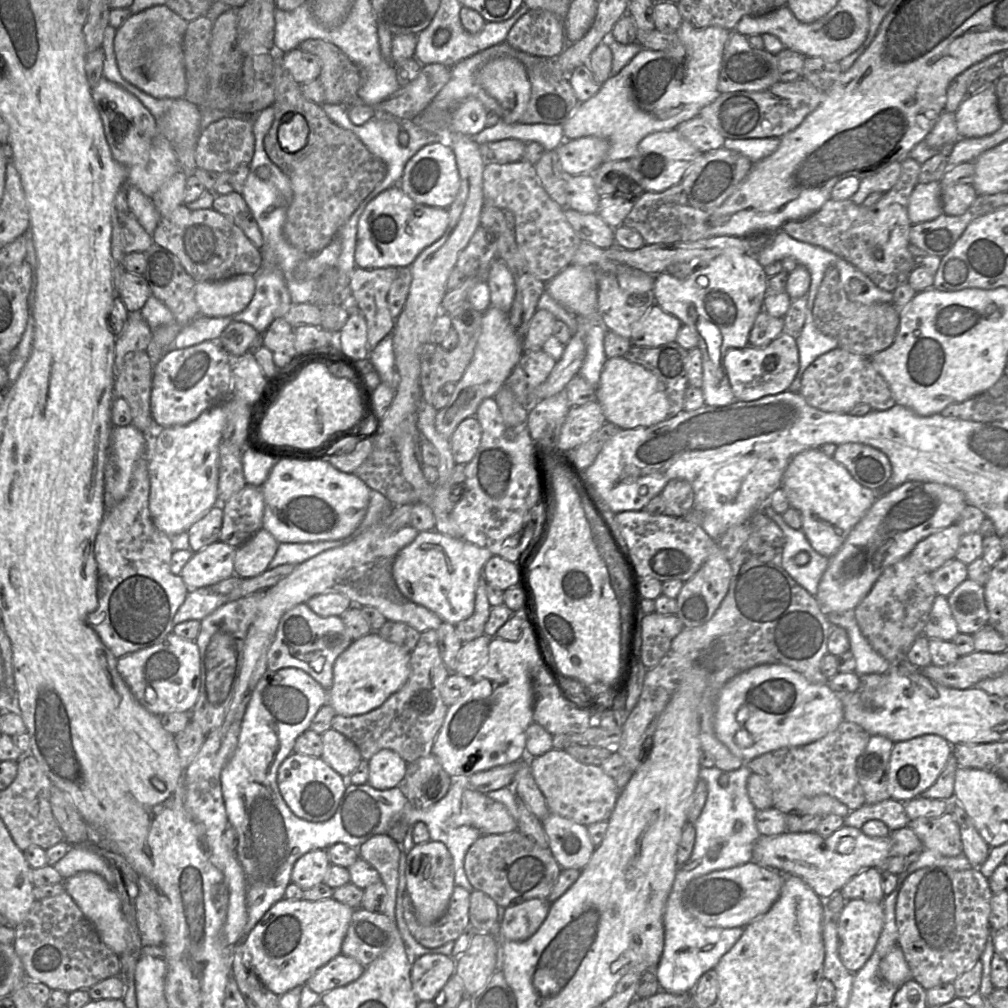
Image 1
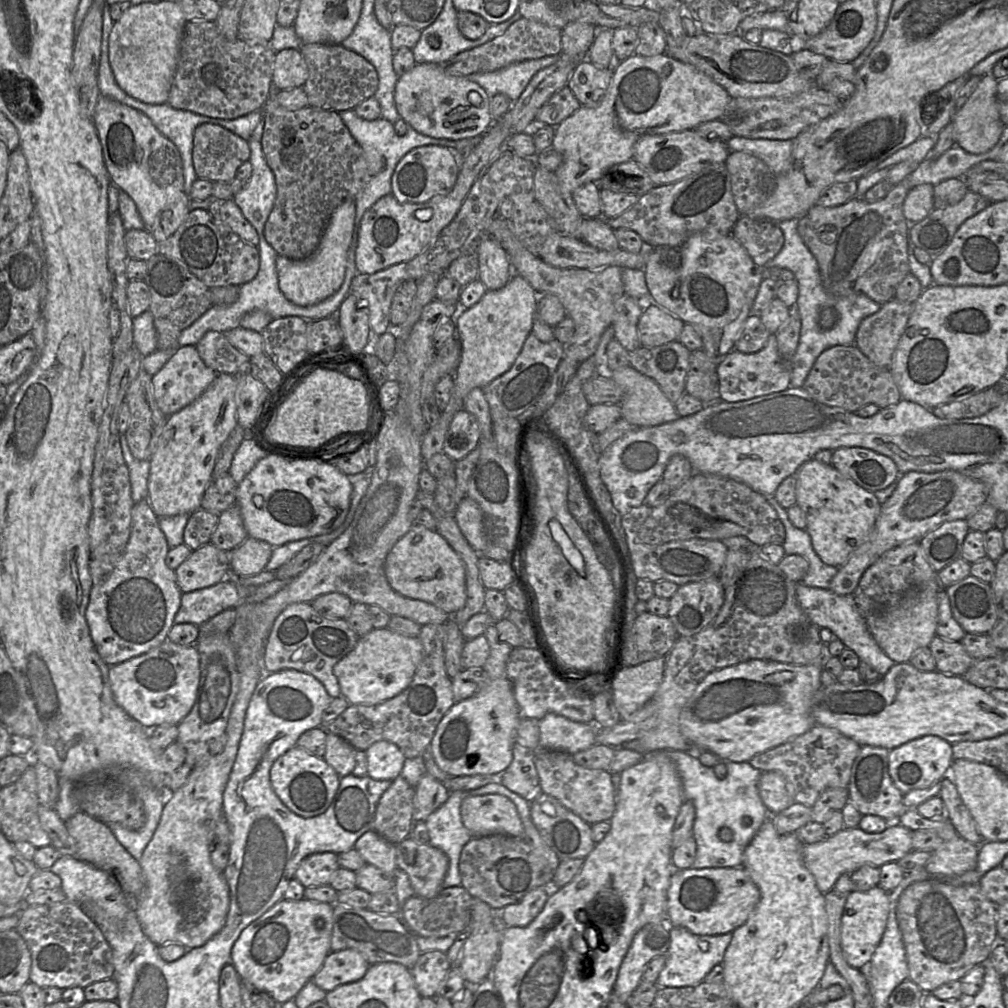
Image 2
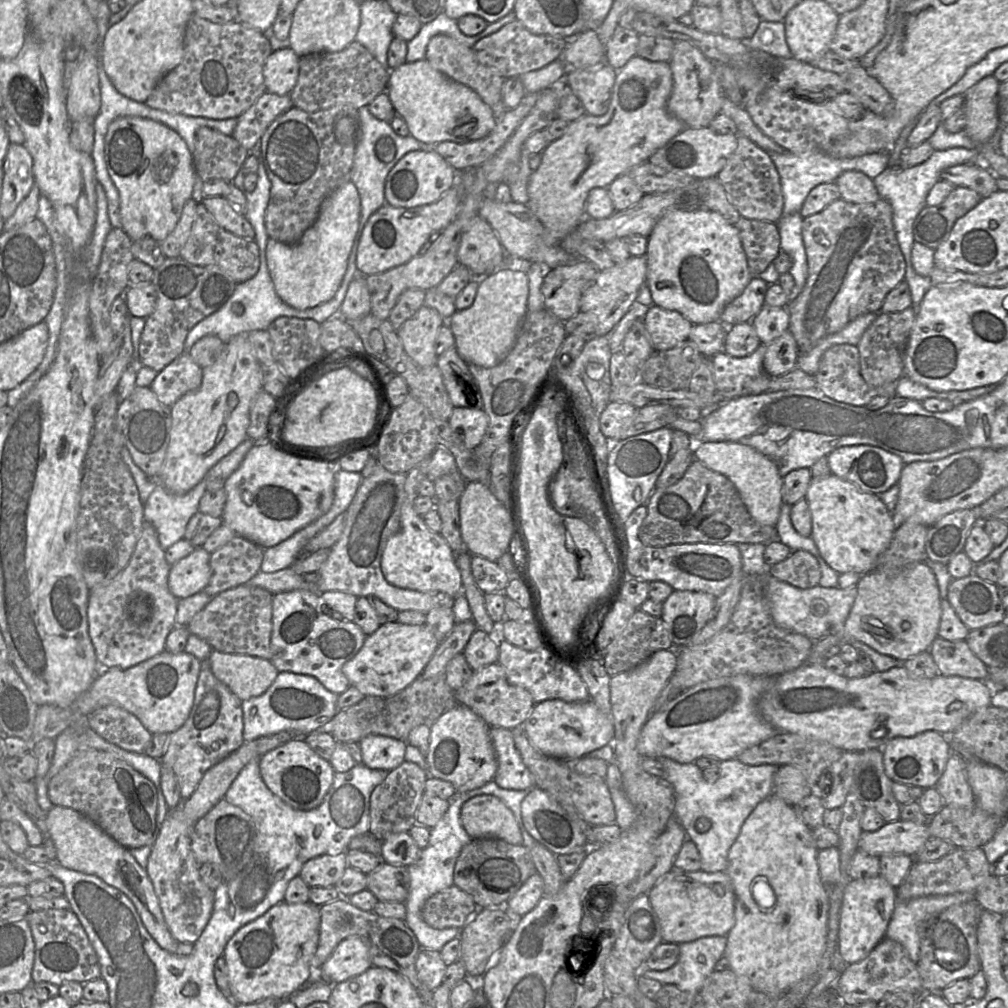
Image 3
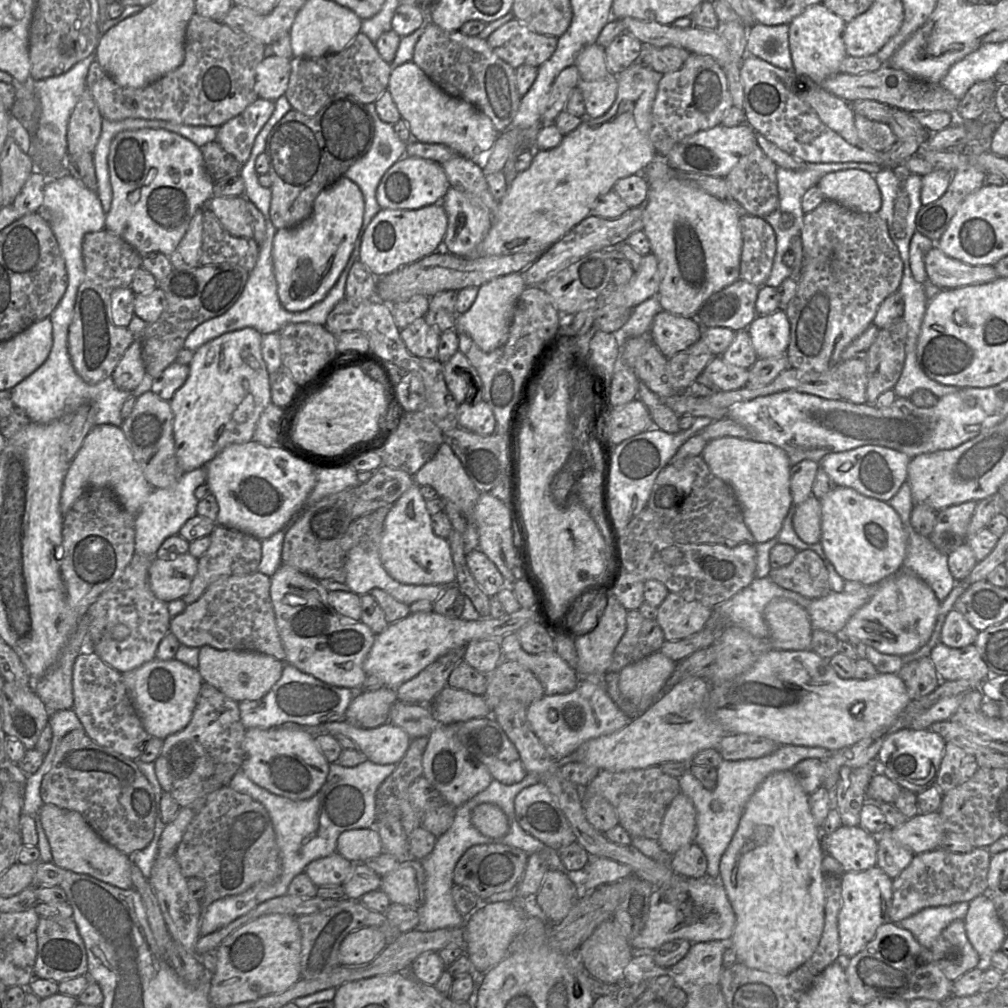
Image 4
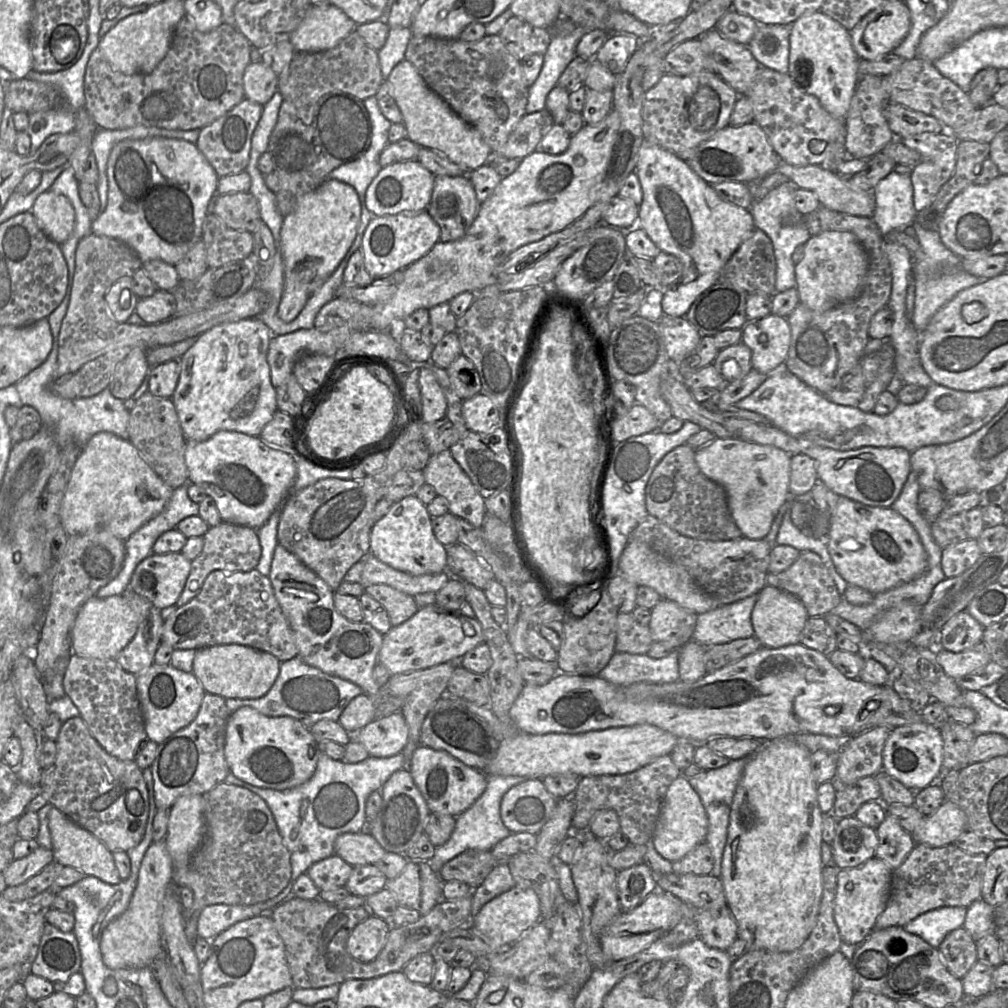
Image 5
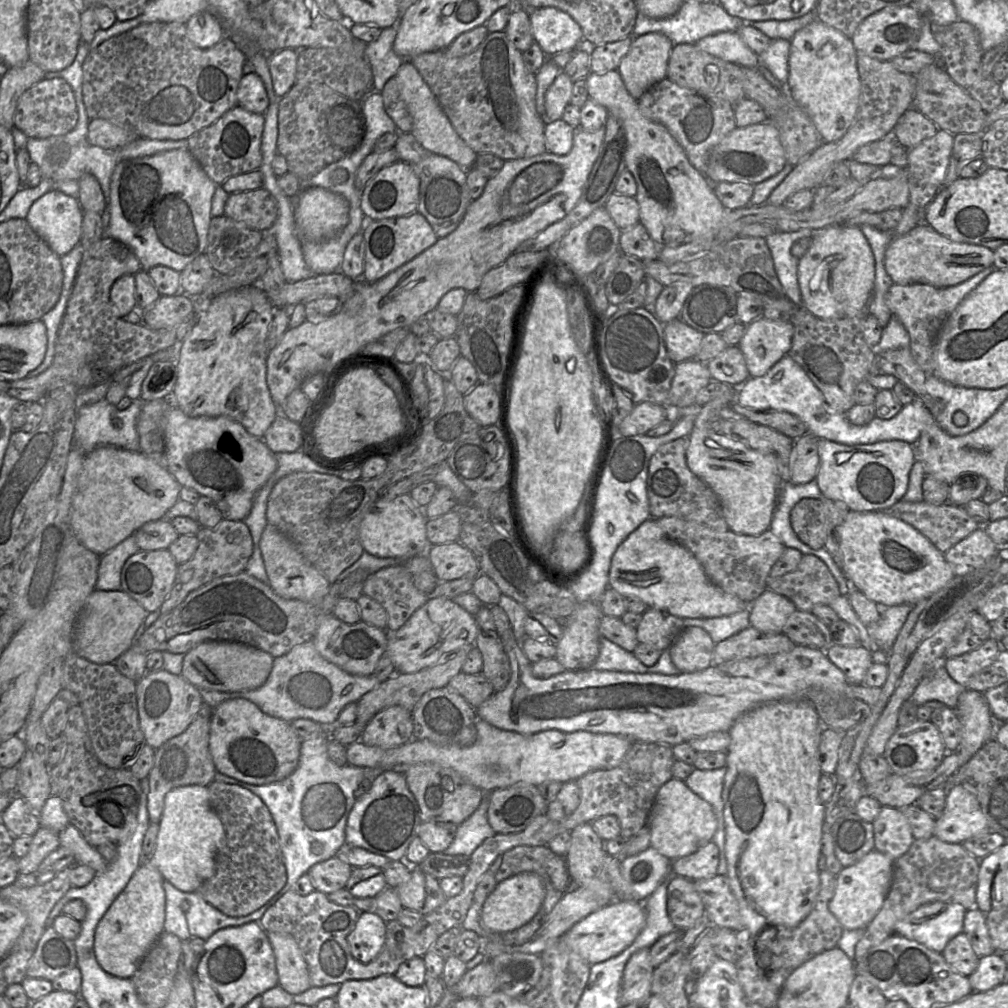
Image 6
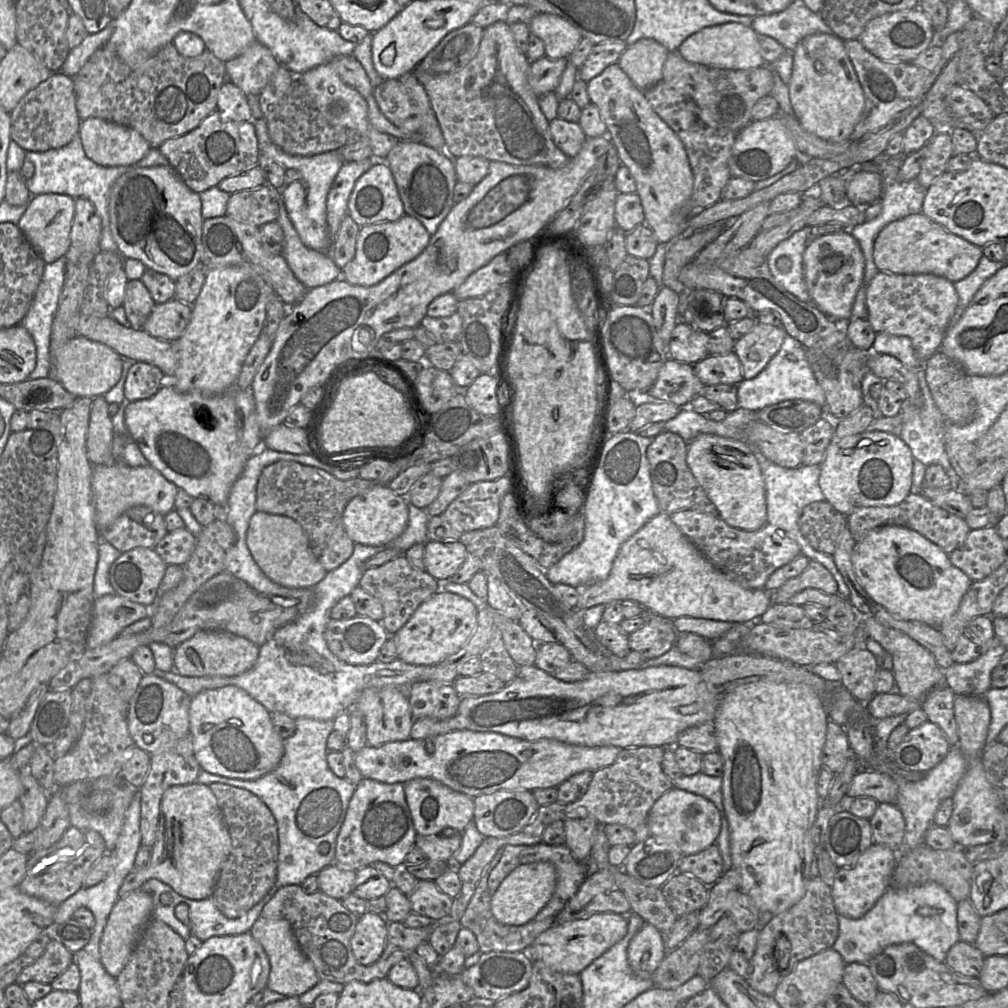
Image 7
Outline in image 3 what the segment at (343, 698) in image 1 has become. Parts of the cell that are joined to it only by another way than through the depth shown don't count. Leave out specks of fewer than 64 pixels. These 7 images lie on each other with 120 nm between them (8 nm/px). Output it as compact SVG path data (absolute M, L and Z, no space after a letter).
M386 623L366 637L359 652L343 664L342 671L350 685L356 687L365 697L388 698L404 690L420 676L439 645L440 642L426 623Z

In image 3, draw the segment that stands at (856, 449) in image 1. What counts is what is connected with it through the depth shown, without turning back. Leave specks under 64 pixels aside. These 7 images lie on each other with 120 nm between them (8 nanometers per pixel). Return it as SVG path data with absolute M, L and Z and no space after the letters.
M871 445L840 447L827 458L831 474L856 484L862 491L876 495L889 490L899 482L905 465L898 455Z

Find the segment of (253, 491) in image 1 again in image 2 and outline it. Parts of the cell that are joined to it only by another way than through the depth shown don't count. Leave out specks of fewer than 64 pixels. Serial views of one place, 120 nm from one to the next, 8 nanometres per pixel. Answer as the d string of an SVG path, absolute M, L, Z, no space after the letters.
M234 504L219 514L210 543L226 552L232 552L248 538L239 507Z

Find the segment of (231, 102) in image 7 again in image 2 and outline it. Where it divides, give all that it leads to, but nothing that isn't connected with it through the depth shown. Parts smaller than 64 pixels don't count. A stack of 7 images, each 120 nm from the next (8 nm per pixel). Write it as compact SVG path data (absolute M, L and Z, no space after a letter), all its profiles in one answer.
M288 48L275 54L272 83L280 90L303 86L308 67L299 49Z

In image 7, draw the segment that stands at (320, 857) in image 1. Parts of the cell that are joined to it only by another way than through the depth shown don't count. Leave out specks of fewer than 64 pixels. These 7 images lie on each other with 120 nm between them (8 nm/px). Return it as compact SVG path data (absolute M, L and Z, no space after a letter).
M332 863L317 873L319 890L330 897L342 900L352 893L356 872L357 870Z

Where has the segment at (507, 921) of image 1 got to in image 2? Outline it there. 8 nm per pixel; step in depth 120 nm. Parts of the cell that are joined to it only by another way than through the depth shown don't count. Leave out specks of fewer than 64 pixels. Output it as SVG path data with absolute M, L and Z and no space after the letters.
M538 887L527 893L518 903L503 909L503 923L508 927L525 927L544 908L552 888Z

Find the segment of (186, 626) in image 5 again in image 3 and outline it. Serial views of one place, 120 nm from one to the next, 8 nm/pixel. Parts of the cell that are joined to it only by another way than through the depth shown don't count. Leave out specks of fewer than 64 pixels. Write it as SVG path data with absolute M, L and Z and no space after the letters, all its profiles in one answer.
M247 584L228 589L213 596L187 629L190 635L206 641L216 651L271 660L272 597L269 591Z

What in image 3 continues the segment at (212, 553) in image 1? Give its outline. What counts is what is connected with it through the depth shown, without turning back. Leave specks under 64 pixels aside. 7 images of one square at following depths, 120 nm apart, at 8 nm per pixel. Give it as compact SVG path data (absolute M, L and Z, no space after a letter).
M195 548L190 555L170 567L168 588L177 599L184 599L203 592L210 581L210 553Z

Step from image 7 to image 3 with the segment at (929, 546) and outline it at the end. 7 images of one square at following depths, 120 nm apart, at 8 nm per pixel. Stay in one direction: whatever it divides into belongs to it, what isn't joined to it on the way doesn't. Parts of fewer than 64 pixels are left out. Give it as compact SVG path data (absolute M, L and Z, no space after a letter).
M830 474L825 477L812 477L805 499L812 517L811 538L825 562L839 574L854 572L864 575L872 571L897 528L891 512L879 496L862 491L856 484Z

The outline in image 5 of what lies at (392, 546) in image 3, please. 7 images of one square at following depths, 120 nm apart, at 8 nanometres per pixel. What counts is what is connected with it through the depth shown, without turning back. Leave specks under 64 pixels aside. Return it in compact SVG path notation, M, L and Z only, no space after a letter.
M415 495L393 503L371 528L370 553L392 568L412 575L447 571L447 547L435 537L426 506Z

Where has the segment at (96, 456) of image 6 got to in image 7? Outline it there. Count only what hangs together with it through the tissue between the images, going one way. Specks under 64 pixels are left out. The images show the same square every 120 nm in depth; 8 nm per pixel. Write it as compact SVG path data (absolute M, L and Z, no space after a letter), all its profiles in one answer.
M123 461L93 466L92 488L95 496L96 525L100 534L133 506L147 506L163 515L168 514L175 508L175 498L179 490L151 465L133 467Z

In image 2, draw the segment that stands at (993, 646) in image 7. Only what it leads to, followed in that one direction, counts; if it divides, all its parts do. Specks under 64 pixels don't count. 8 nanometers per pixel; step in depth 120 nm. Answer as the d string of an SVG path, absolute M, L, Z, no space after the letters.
M935 636L929 644L936 670L962 676L974 663L960 641L949 641Z

